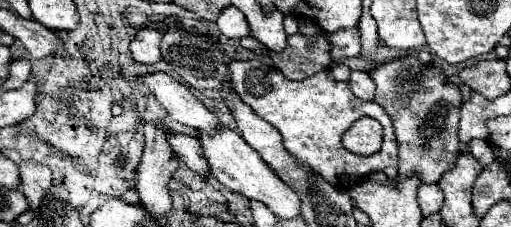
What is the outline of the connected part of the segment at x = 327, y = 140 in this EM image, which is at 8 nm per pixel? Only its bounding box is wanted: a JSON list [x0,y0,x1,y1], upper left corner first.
[228,61,398,189]

